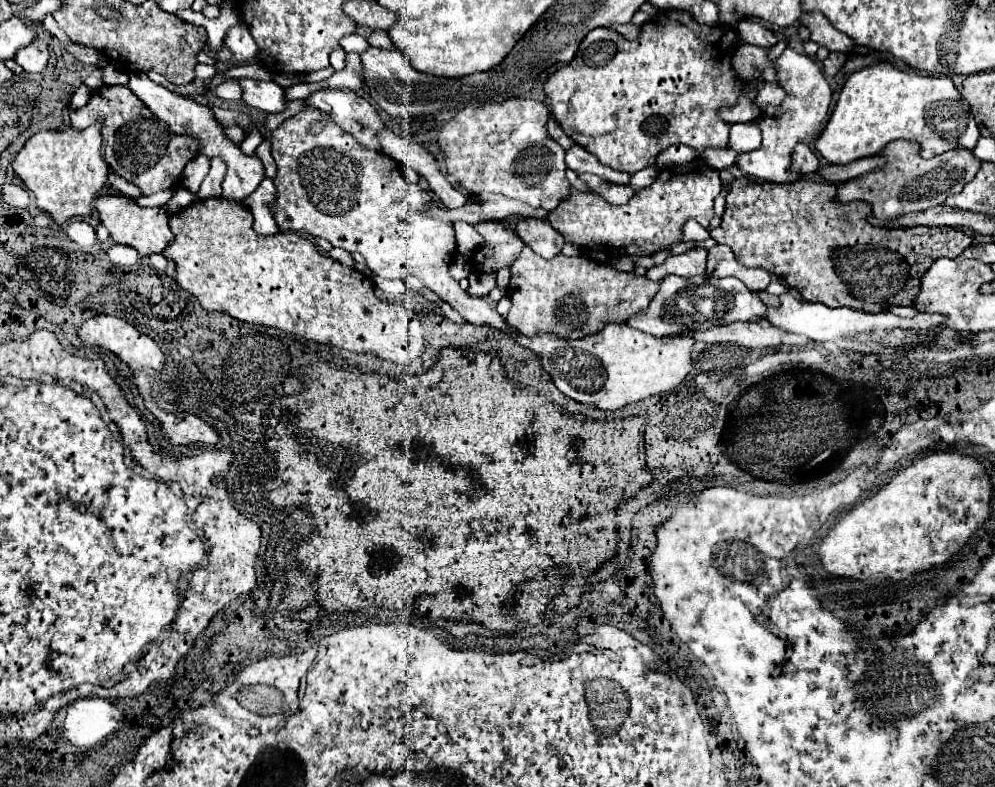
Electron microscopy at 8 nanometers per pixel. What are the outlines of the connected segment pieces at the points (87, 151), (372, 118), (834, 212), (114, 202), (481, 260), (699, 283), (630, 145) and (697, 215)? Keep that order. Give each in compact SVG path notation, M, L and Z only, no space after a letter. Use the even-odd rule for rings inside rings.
M101 123L85 131L73 127L35 133L13 159L15 175L35 193L37 209L53 217L87 217L107 181L107 163L101 157Z
M321 89L305 97L305 105L319 109L321 113L331 115L335 123L353 133L357 141L361 141L365 147L373 151L381 151L379 143L375 141L375 133L379 129L385 129L385 123L381 121L377 109L363 97L359 97L353 91L341 91L341 89ZM359 123L363 129L359 129Z
M747 177L735 179L727 195L721 225L711 229L711 237L729 245L743 267L763 267L779 275L789 287L797 289L809 303L823 303L827 307L851 307L867 313L885 311L889 305L911 305L919 291L921 275L939 257L955 259L971 245L971 239L953 227L911 227L885 229L867 223L871 209L867 203L833 201L837 187L801 179L797 183L757 183Z
M101 195L95 201L95 209L99 213L99 221L105 225L111 239L115 243L135 247L135 251L141 257L161 253L173 241L173 233L169 231L169 215L163 207L143 209L143 207L137 207L131 199L127 199L123 195Z
M493 221L477 223L475 231L485 241L469 261L471 271L497 275L499 269L511 267L523 249L521 239L515 237L513 233L509 233L507 229L503 229L499 223L493 223Z
M669 275L663 279L661 289L649 303L641 315L633 315L625 321L625 325L639 329L643 333L651 333L655 337L679 333L683 329L695 327L695 325L725 325L733 321L755 321L765 313L763 301L753 295L739 279L735 277L693 277L693 279L683 279Z
M669 9L669 11L663 11L659 13L653 21L645 23L643 25L643 31L641 35L635 39L635 41L627 41L623 35L619 35L617 31L613 29L607 29L607 27L599 27L597 31L589 31L589 35L581 41L581 47L577 49L577 55L573 59L573 63L557 69L545 83L545 95L549 99L549 105L551 105L551 115L555 117L555 121L561 125L561 129L581 147L585 147L589 153L593 153L603 165L609 165L617 171L625 171L629 175L649 167L649 165L655 165L655 159L657 155L671 147L671 145L689 145L693 147L697 153L703 153L707 147L727 147L727 141L729 141L729 125L723 123L719 117L717 117L717 111L719 107L723 105L729 105L729 103L735 103L737 99L737 93L749 85L749 91L751 91L751 97L755 97L755 87L751 83L745 83L741 81L733 67L731 67L731 59L733 59L733 53L735 53L735 47L737 47L737 33L735 29L727 27L727 25L699 25L689 13L685 11L677 11L677 9Z
M695 159L691 163L685 165L675 165L675 167L667 167L661 169L657 175L657 181L635 193L625 205L609 205L601 195L597 193L581 193L577 189L573 189L571 197L567 201L563 201L557 209L553 209L549 213L549 223L553 225L553 229L557 229L567 243L577 243L585 249L597 249L603 251L611 257L623 257L623 255L653 255L661 249L671 247L673 243L679 243L683 239L683 225L689 219L695 219L701 227L709 229L709 221L713 219L713 201L721 191L721 179L719 179L719 171L713 169L711 165L707 165L703 159Z

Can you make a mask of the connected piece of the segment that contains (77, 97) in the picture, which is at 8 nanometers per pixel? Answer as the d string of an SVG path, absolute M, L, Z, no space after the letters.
M81 85L79 89L75 89L75 93L69 99L69 109L81 109L81 107L85 107L87 101L89 101L89 97L91 97L91 93L93 93L93 89L87 87L87 85Z

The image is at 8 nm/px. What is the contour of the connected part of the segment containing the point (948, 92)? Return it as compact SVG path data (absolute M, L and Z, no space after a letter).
M877 63L855 71L843 85L841 97L815 141L817 153L835 165L845 165L861 157L871 157L895 139L921 143L921 157L931 159L955 147L975 149L979 129L969 115L969 103L961 99L953 81L945 75L929 77L895 69L889 63Z

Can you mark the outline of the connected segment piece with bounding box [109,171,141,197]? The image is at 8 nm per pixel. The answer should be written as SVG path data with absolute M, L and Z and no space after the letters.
M109 173L109 183L119 191L119 193L123 193L123 195L127 195L127 197L141 197L141 193L139 193L139 189L137 187L133 187L129 181L125 181L123 177L119 177L117 173Z

